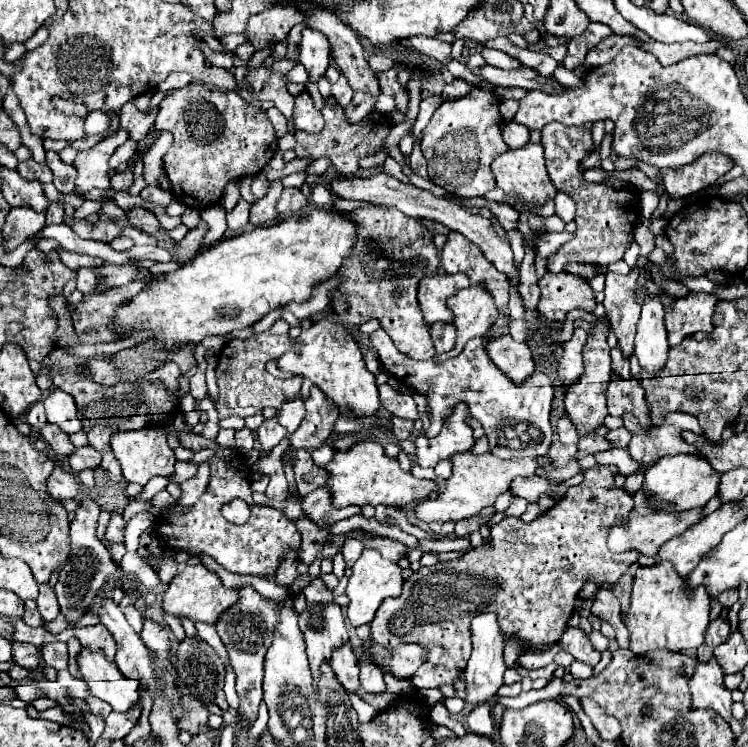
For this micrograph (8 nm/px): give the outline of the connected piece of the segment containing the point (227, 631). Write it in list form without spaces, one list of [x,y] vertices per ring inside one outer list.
[[[245,586],[239,590],[239,600],[237,604],[233,604],[231,608],[227,608],[221,618],[217,620],[215,628],[217,634],[221,636],[227,654],[229,654],[229,662],[231,668],[237,676],[237,694],[241,698],[241,706],[239,712],[243,714],[243,718],[239,718],[239,726],[243,726],[245,722],[253,722],[257,718],[259,712],[259,704],[261,704],[261,684],[263,684],[263,662],[265,662],[265,652],[269,648],[269,644],[273,642],[273,632],[279,620],[279,604],[273,600],[265,600],[255,588]]]

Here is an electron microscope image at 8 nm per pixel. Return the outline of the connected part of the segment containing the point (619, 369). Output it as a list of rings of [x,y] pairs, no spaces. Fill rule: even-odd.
[[[615,346],[615,348],[611,350],[611,368],[613,368],[617,374],[631,374],[631,372],[629,372],[629,358],[627,358],[625,354],[621,356],[619,346]]]

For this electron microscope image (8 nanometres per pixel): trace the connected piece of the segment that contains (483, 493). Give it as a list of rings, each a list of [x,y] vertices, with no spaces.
[[[465,452],[465,454],[455,454],[451,458],[451,462],[453,462],[453,476],[445,482],[443,492],[439,492],[439,496],[435,500],[425,500],[425,502],[419,502],[415,506],[419,520],[423,520],[423,522],[433,522],[433,520],[459,522],[463,518],[471,518],[471,516],[479,514],[483,508],[493,506],[497,496],[507,492],[511,488],[511,482],[517,476],[535,476],[535,472],[541,466],[549,464],[551,458],[549,456],[537,456],[537,458],[503,460],[503,458],[493,456],[491,452],[487,452],[483,456],[475,456],[471,452]]]

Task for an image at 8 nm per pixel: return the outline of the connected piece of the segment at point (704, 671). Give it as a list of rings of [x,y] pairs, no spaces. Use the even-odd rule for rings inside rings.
[[[715,656],[707,662],[695,658],[695,672],[689,680],[695,708],[713,708],[727,722],[731,720],[731,692],[723,686],[723,670]]]

